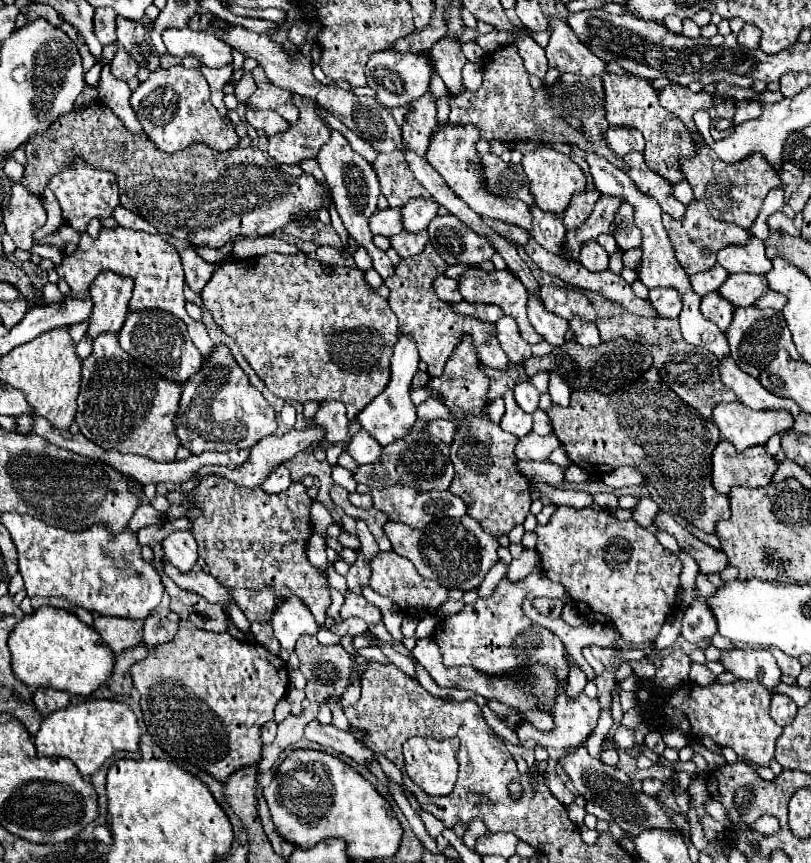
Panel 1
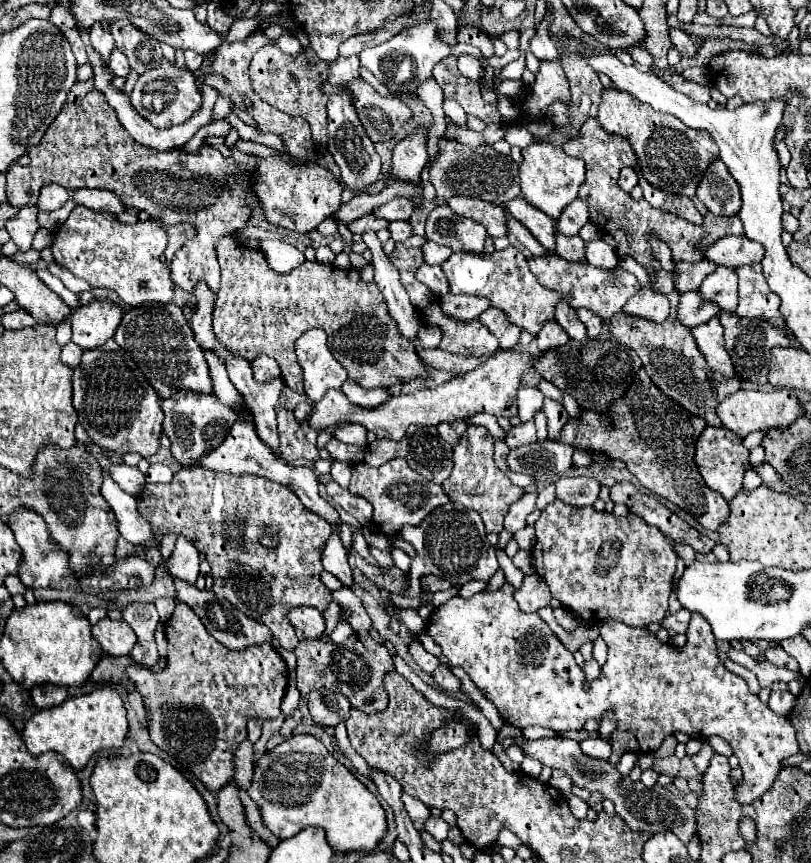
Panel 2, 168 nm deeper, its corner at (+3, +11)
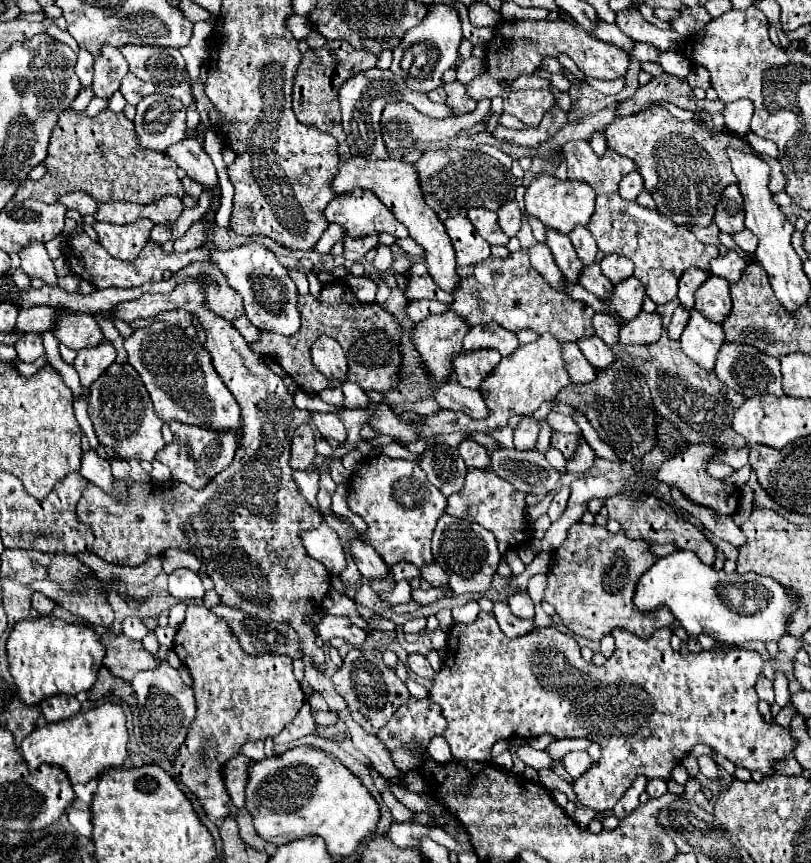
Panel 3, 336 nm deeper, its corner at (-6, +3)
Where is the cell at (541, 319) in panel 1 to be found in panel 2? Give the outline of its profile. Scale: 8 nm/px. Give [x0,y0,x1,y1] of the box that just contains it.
[537,319,569,351]

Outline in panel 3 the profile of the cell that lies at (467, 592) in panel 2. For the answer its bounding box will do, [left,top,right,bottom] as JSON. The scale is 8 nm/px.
[452,601,480,623]

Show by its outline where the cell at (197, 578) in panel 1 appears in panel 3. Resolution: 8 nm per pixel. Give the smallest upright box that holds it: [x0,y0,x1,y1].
[80,451,112,491]

